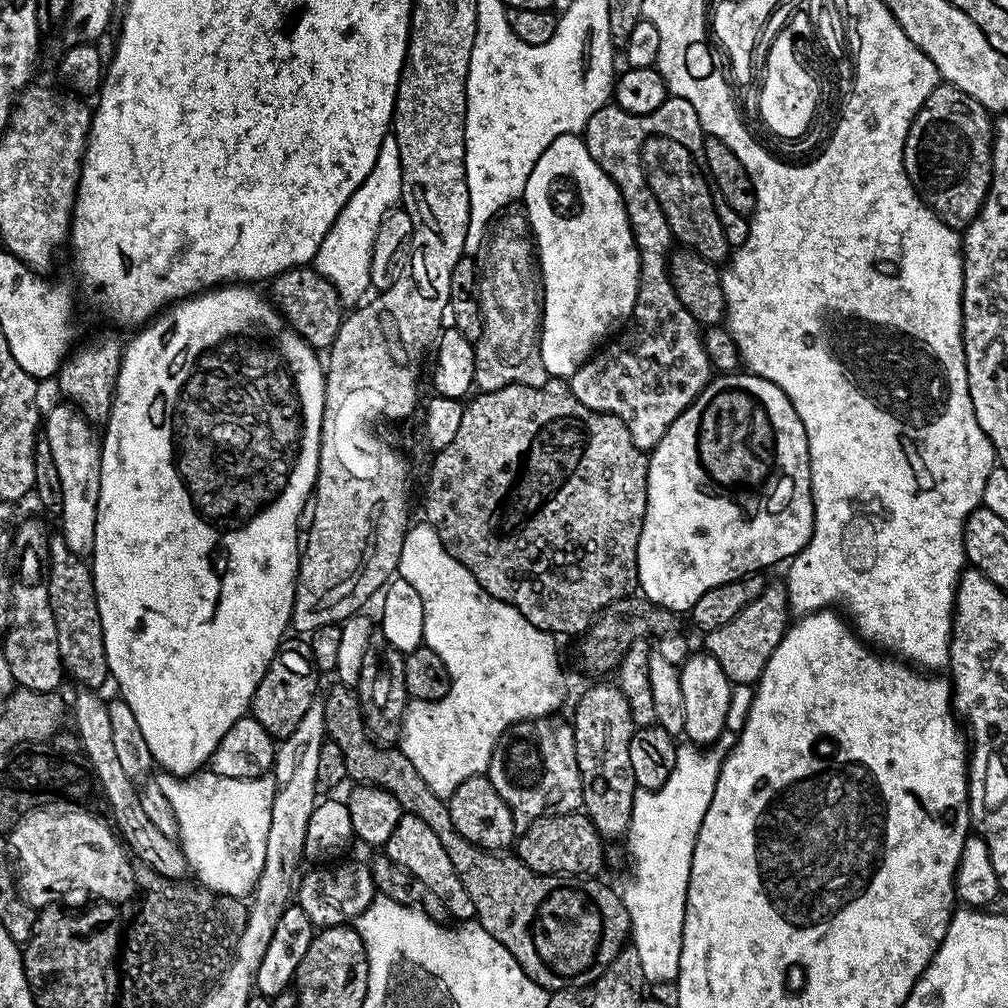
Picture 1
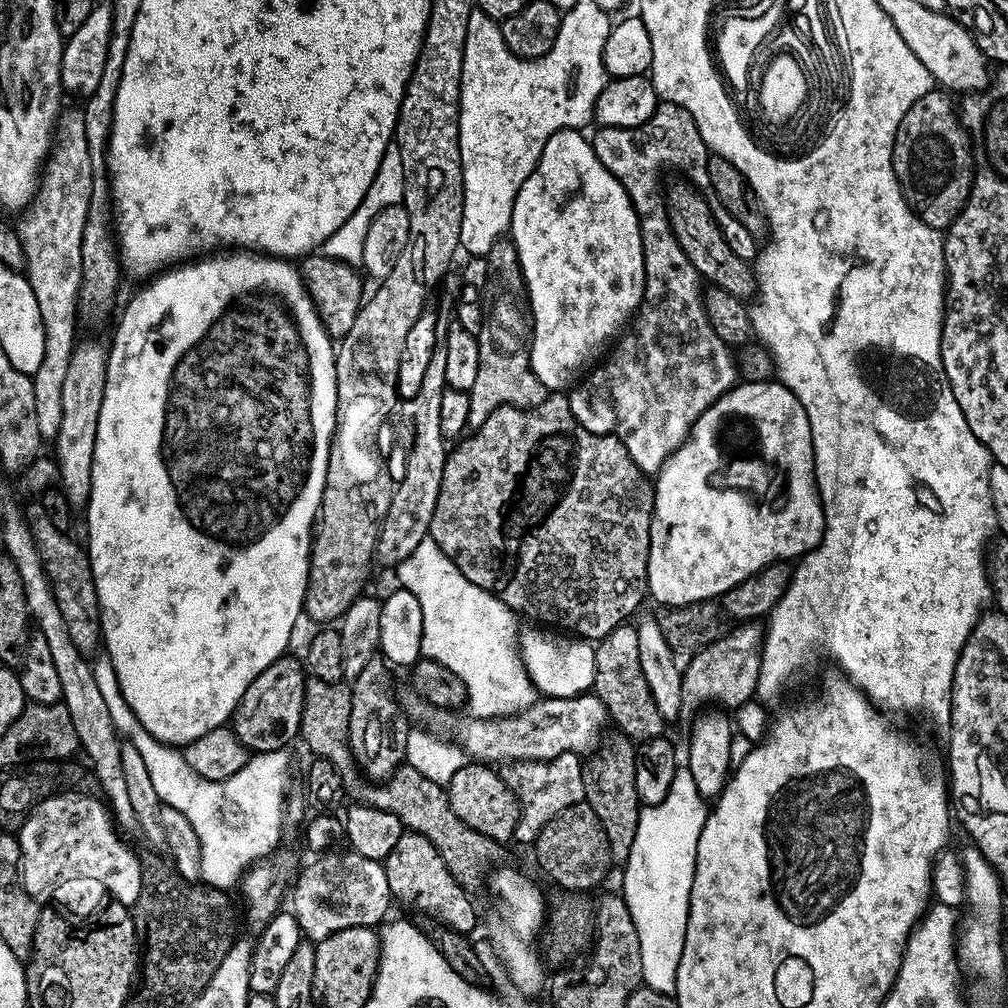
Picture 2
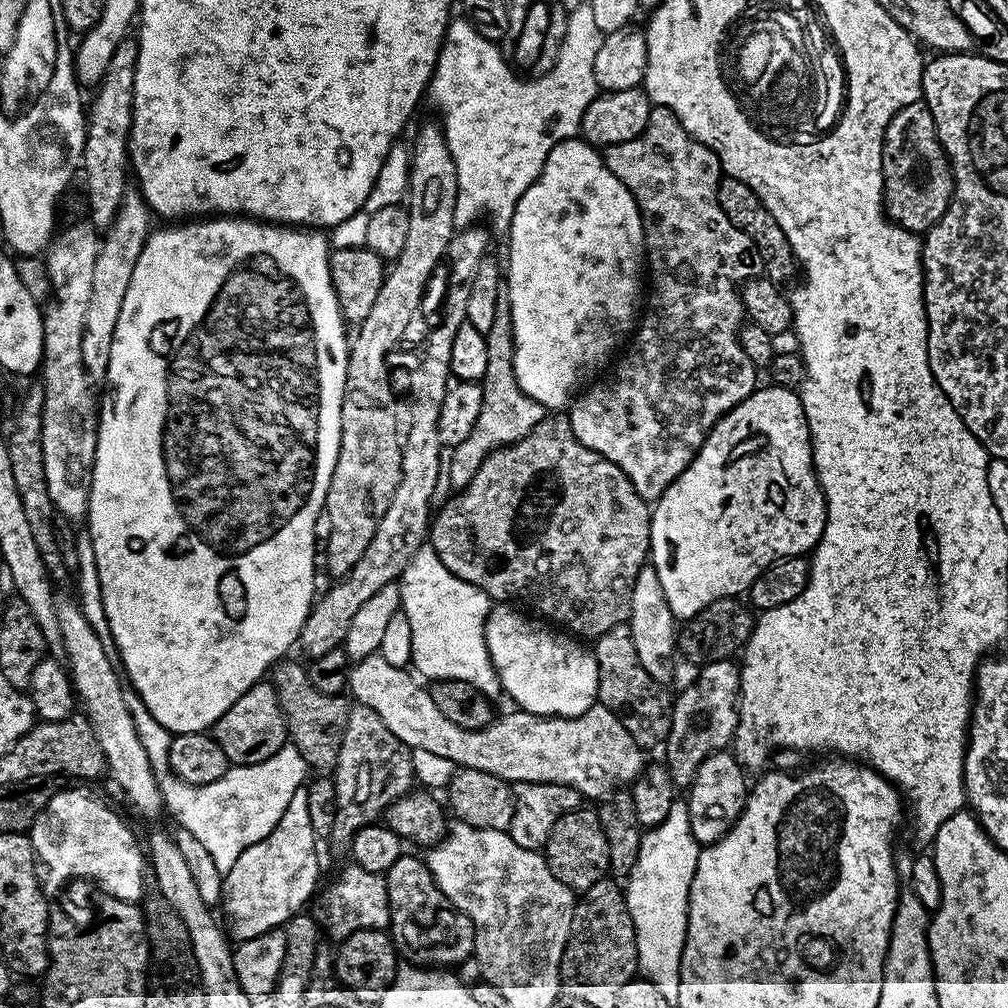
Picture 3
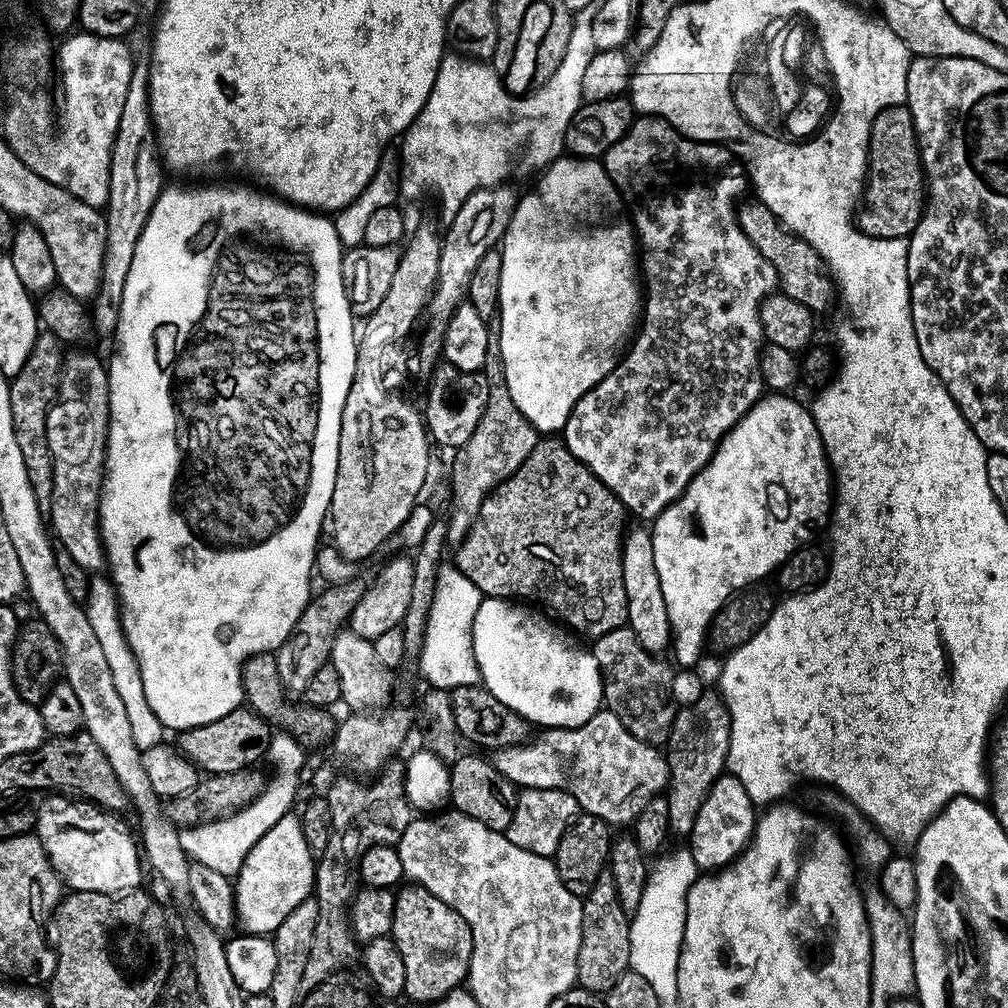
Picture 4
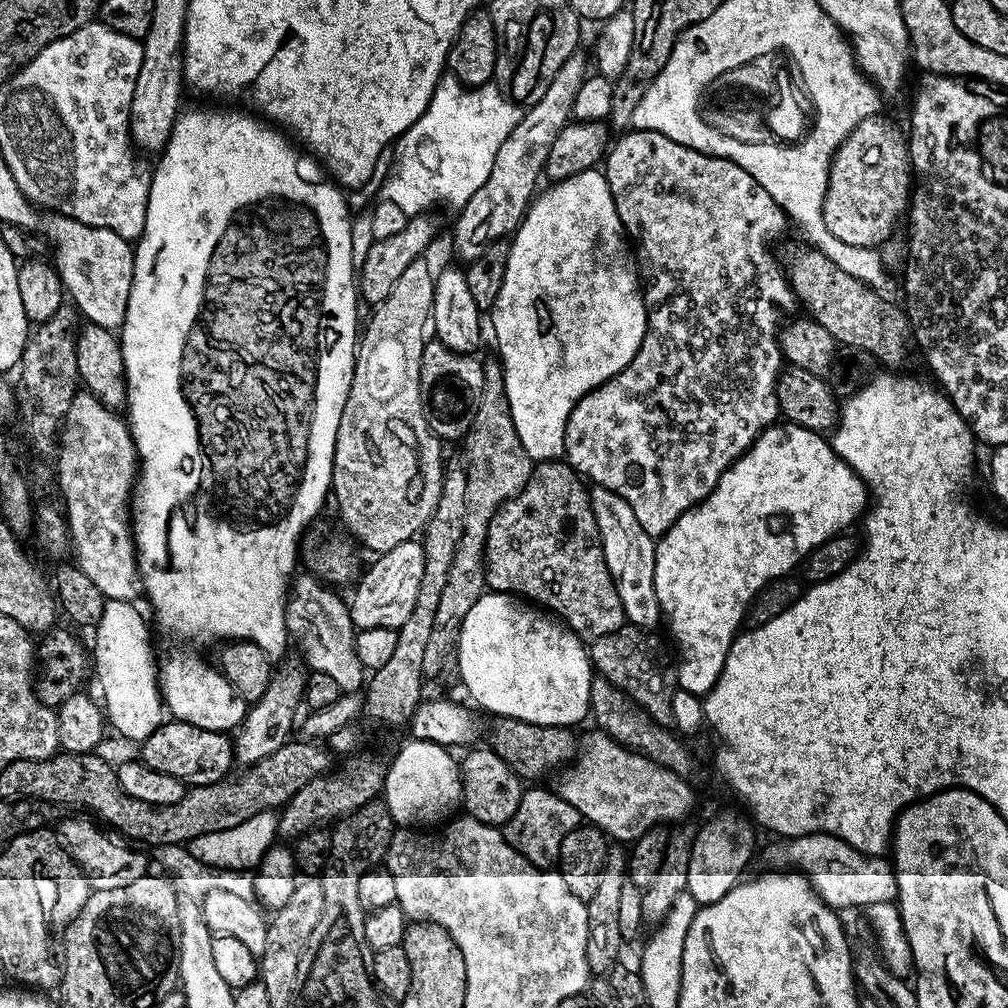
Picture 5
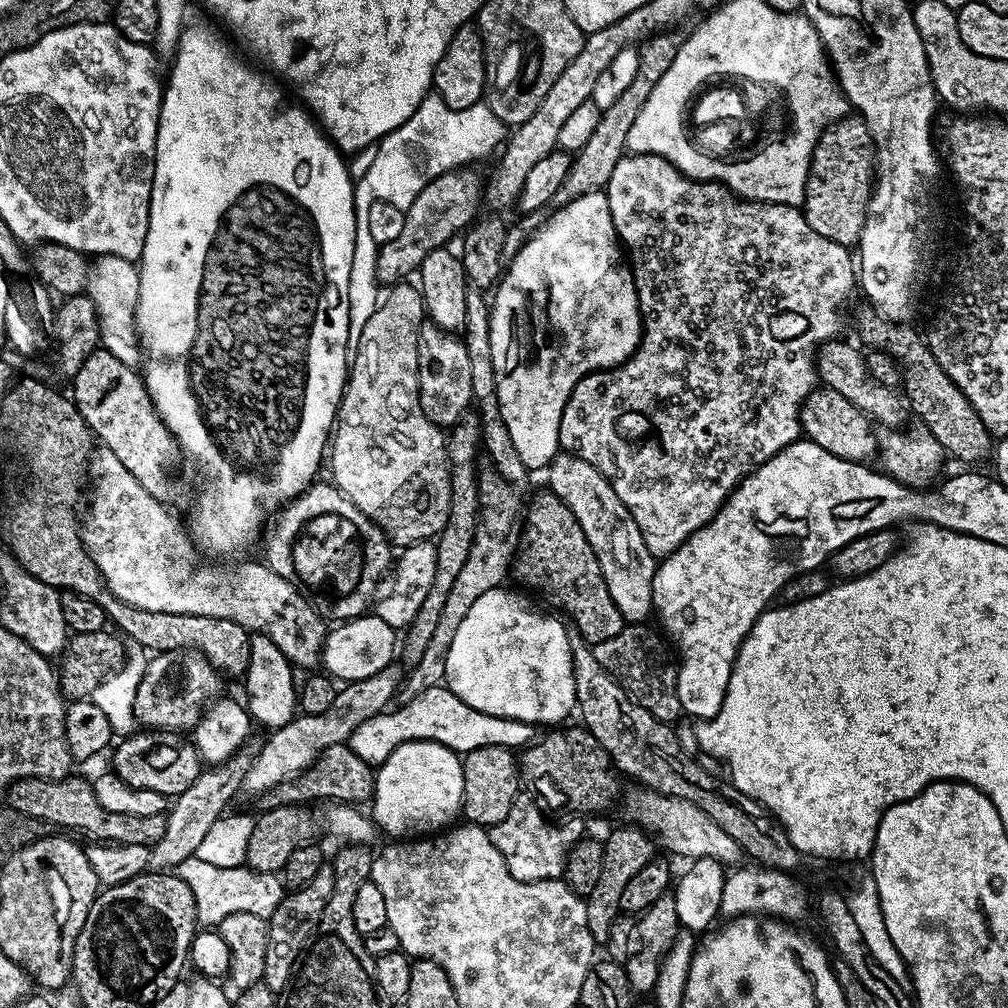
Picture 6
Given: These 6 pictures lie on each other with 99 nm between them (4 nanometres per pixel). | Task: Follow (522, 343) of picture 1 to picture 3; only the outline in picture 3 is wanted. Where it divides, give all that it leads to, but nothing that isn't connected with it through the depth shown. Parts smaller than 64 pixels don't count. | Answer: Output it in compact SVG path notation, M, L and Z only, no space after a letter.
M501 310L496 315L494 326L486 334L486 374L482 381L482 410L478 410L478 422L474 422L474 430L470 430L470 438L451 449L452 461L446 464L446 480L462 490L474 478L478 466L491 452L517 444L534 426L538 426L546 415L546 410L534 398L527 396L518 386L514 374L514 354L516 344L512 340L512 314Z

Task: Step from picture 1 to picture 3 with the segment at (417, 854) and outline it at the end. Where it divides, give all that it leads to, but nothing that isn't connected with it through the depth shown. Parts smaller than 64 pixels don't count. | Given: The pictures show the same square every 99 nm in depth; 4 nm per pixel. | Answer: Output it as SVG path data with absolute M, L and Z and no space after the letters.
M402 854L386 874L389 890L390 932L412 952L437 952L441 965L452 966L473 955L476 931L469 916L452 907L434 882L427 863L416 856Z

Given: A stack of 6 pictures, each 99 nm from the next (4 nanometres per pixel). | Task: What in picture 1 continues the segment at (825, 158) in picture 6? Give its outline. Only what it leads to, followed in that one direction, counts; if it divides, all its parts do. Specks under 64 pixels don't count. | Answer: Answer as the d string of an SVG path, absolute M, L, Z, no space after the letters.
M937 84L930 98L922 102L922 110L918 110L910 126L910 134L906 134L903 173L907 176L909 185L918 189L924 203L946 226L963 229L978 214L992 181L993 135L994 120L988 109L952 84Z

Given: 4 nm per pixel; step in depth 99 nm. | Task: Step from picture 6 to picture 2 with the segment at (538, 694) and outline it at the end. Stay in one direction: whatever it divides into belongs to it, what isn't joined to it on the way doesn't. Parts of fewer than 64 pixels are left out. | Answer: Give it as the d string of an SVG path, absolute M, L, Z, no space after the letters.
M536 626L528 627L532 628L526 629L525 632L523 629L519 633L518 647L520 660L537 693L545 697L557 696L558 698L585 695L594 682L595 647L589 641L572 634L557 634L555 631L541 630Z

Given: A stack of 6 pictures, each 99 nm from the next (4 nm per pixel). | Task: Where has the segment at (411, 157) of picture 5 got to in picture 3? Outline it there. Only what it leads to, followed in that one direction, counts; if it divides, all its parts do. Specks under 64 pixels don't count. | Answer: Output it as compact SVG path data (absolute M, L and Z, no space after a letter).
M581 2L568 12L566 34L552 69L544 76L519 80L515 76L517 73L513 65L500 53L501 45L482 38L482 34L478 34L478 30L467 18L459 19L449 19L444 30L444 43L440 45L436 69L432 72L426 92L429 97L432 95L432 100L440 111L439 119L442 121L444 137L456 167L456 228L473 227L479 221L476 220L479 216L488 216L487 223L491 231L504 234L512 224L514 210L522 194L526 194L528 187L540 176L550 150L554 150L558 142L571 140L579 133L582 114L586 114L586 106L590 106L590 102L598 95L594 78L594 58L598 58L602 33L594 23L591 3Z

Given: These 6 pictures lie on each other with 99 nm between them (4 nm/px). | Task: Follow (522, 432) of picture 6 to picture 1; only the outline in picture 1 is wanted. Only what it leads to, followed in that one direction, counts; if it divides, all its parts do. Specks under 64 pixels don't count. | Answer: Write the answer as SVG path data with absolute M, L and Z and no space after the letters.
M569 134L554 138L554 142L542 150L542 158L534 162L534 170L530 170L530 178L524 187L522 211L528 217L538 245L538 276L542 281L542 366L546 366L549 377L571 378L597 351L598 346L613 335L611 332L616 327L619 329L631 317L634 310L640 255L630 230L626 206L618 186L614 186L602 166L590 158L590 150L586 150L583 139L579 135Z

